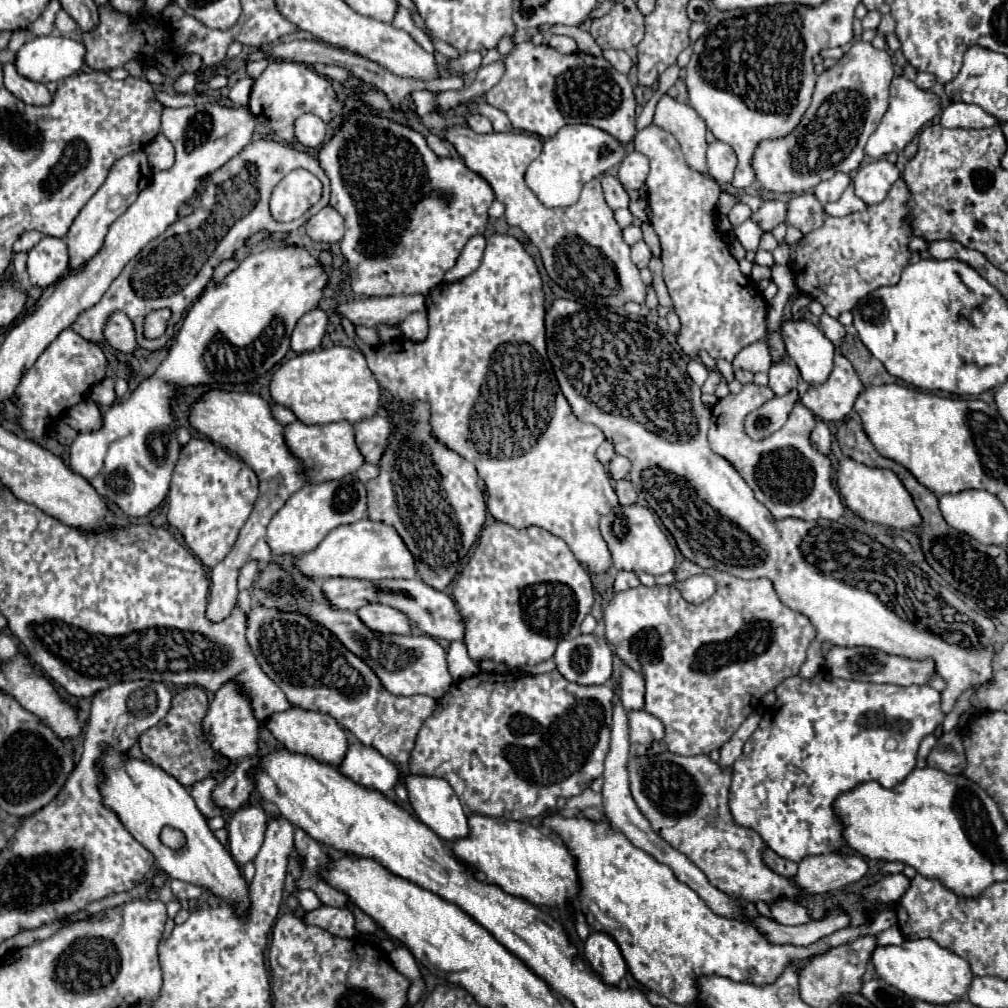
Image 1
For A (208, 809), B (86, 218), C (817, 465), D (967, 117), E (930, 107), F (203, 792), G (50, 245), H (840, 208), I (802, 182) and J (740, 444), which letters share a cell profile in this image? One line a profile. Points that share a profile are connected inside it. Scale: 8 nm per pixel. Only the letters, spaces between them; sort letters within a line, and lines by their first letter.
A F
B
C J
D
E
G
H
I

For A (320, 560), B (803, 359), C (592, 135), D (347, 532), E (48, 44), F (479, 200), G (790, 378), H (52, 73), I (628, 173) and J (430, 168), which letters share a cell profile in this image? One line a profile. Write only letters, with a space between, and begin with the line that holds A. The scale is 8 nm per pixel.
A D
B
C
E H
F J
G
I

